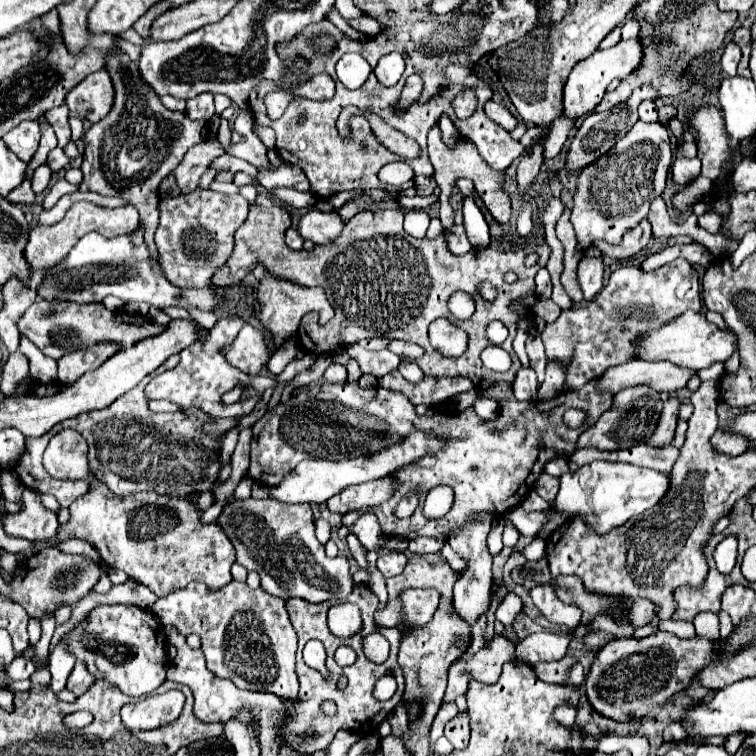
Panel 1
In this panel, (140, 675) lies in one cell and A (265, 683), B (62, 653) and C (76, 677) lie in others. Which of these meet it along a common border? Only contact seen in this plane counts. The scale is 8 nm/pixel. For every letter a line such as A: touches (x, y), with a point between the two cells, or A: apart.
A: touches (157, 618)
B: touches (69, 649)
C: touches (87, 668)

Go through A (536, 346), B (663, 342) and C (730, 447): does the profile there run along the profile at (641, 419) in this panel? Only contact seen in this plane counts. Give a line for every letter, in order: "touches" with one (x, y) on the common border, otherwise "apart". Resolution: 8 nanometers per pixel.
A: apart
B: apart
C: apart

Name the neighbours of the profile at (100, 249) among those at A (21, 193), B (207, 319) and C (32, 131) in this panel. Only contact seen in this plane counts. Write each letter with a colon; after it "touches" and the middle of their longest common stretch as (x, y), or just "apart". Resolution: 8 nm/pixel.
A: apart
B: touches (199, 309)
C: apart

